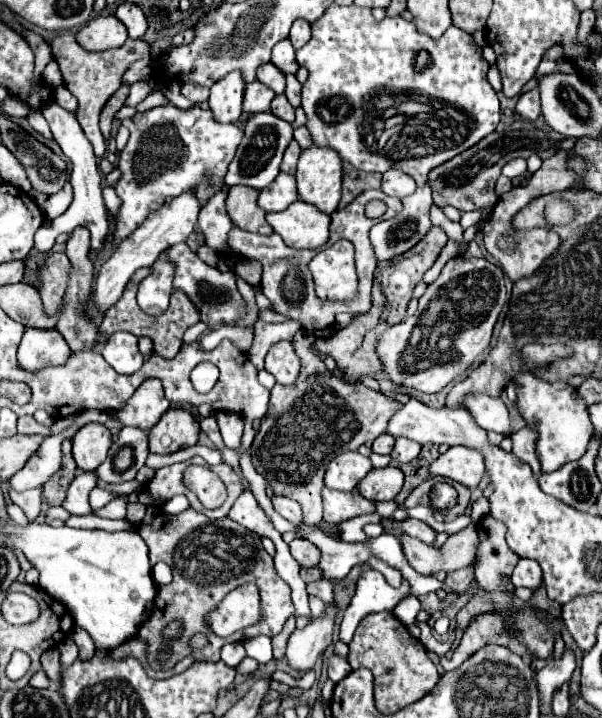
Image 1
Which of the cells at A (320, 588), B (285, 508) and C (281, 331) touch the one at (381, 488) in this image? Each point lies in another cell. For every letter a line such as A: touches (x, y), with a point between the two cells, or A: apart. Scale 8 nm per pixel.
A: apart
B: apart
C: apart

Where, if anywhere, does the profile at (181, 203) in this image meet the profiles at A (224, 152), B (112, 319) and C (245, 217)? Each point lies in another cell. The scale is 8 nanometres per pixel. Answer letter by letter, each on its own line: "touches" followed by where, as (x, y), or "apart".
A: touches (139, 225)
B: touches (125, 287)
C: apart

